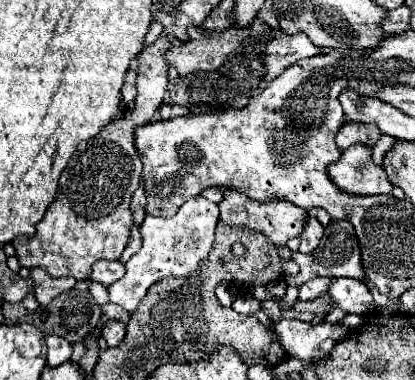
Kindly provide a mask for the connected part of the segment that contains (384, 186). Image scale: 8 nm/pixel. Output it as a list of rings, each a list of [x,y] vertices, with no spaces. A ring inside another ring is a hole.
[[[366,144],[342,152],[342,158],[328,166],[328,174],[338,188],[350,194],[390,194],[394,188],[384,166],[374,164],[372,148]]]

